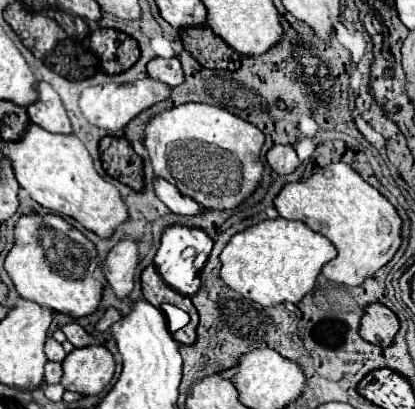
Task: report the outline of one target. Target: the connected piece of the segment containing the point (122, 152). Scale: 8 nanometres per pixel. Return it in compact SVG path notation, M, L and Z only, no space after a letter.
M116 136L102 138L100 156L108 176L116 178L136 192L144 190L144 164L142 158L132 150L128 140Z

